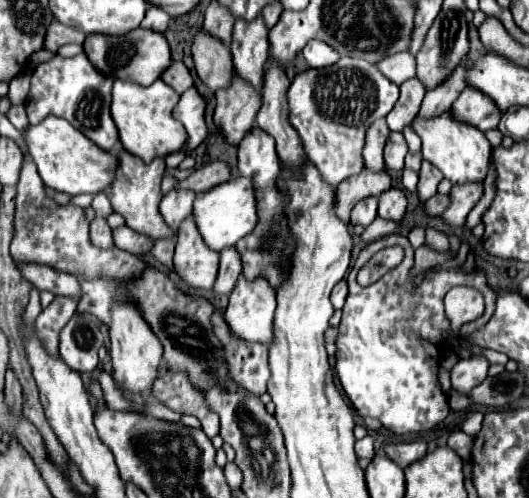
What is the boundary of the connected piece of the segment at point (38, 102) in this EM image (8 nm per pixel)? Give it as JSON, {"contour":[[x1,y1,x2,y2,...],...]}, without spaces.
{"contour":[[84,53,76,57,62,57,54,55,50,61,40,63,30,81,30,91,26,97,26,113,30,125,42,123,48,115,62,117,70,125,74,125,80,133,92,139,104,151,118,149,118,129,110,117,110,91,114,79,102,75,92,63,86,59]]}

